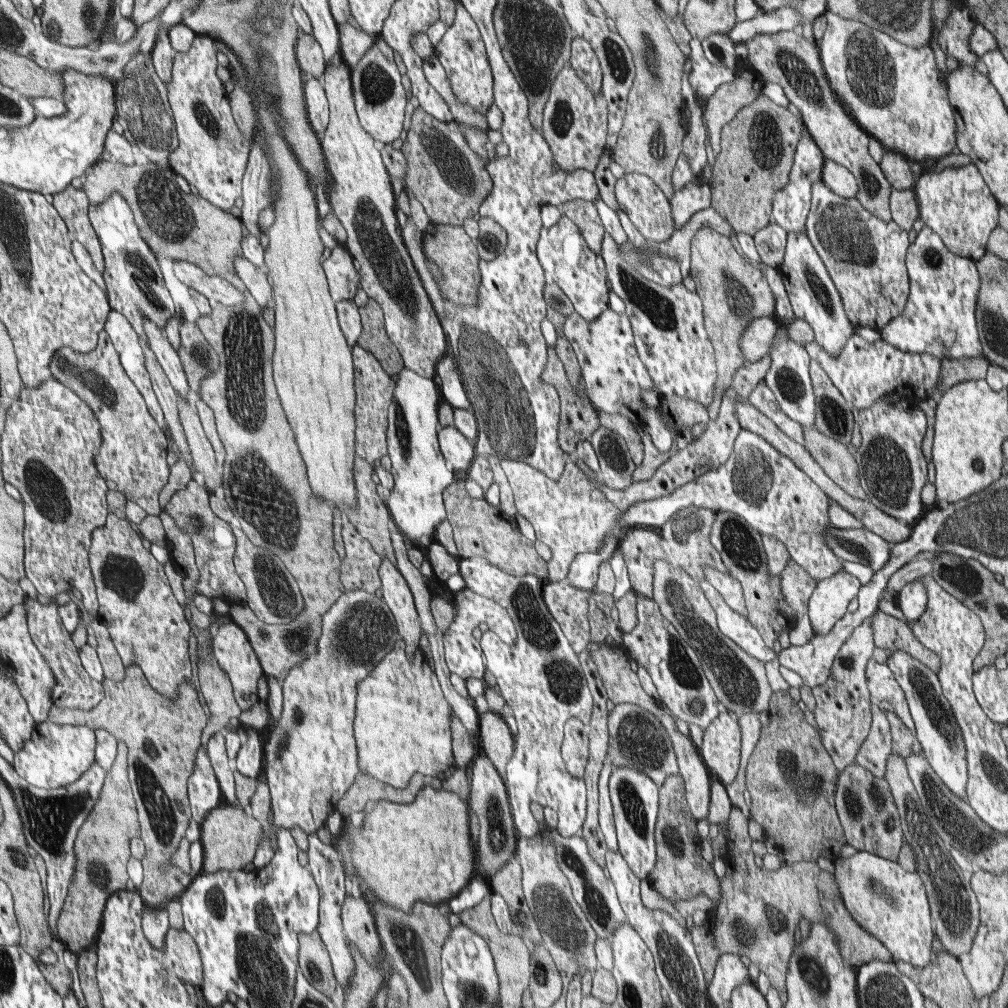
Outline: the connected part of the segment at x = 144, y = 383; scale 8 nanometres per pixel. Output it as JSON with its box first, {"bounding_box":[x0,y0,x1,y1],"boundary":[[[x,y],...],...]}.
{"bounding_box":[105,311,169,429],"boundary":[[[111,311],[105,322],[105,332],[113,342],[113,346],[120,355],[121,366],[125,368],[127,375],[136,384],[145,403],[156,422],[162,425],[162,429],[169,428],[166,423],[161,404],[153,392],[152,376],[145,366],[145,354],[142,351],[137,332],[126,315]]]}

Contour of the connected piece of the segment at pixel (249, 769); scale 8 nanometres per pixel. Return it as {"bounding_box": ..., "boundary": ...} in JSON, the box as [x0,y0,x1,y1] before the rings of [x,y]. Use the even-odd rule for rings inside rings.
{"bounding_box":[235,726,263,778],"boundary":[[[245,726],[238,756],[235,758],[235,769],[250,778],[258,777],[262,770],[263,748],[257,729]]]}

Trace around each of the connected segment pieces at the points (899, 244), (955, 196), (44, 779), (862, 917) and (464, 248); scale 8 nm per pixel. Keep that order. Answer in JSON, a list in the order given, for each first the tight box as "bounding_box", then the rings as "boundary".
[{"bounding_box":[806,180,910,331],"boundary":[[[821,180],[812,183],[811,209],[806,219],[806,233],[818,256],[822,258],[840,300],[844,312],[854,327],[868,327],[880,331],[890,319],[900,315],[906,306],[910,292],[910,278],[906,268],[906,253],[910,242],[908,231],[894,221],[884,222],[870,214],[856,198],[846,198],[830,190]]]},{"bounding_box":[912,164,1000,261],"boundary":[[[975,164],[949,167],[941,172],[924,171],[912,188],[920,208],[920,220],[958,256],[977,261],[987,251],[988,237],[998,224],[1000,204],[986,186]]]},{"bounding_box":[14,720,97,790],"boundary":[[[48,720],[37,723],[32,737],[14,753],[15,771],[40,790],[64,788],[76,782],[96,760],[97,734],[87,726],[59,725]]]},{"bounding_box":[834,851,935,967],"boundary":[[[857,851],[850,858],[838,858],[834,862],[834,879],[842,904],[846,912],[872,936],[884,944],[890,952],[892,961],[896,964],[900,960],[910,963],[913,967],[928,966],[933,958],[935,932],[931,922],[930,904],[926,897],[922,880],[917,873],[908,872],[897,862],[880,858],[865,851]]]},{"bounding_box":[422,222,481,305],"boundary":[[[430,222],[428,226],[422,230],[422,244],[424,253],[428,259],[434,261],[434,265],[438,265],[442,270],[442,282],[436,282],[440,292],[448,301],[456,303],[456,305],[478,305],[478,285],[480,285],[480,270],[478,265],[481,264],[481,258],[474,241],[466,234],[463,226],[452,226],[452,224],[438,224],[438,222]]]}]

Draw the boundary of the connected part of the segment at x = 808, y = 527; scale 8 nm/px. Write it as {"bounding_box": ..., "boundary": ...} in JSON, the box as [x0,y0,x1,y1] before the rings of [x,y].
{"bounding_box":[568,429,844,592],"boundary":[[[740,429],[734,441],[730,458],[719,468],[710,470],[695,480],[676,488],[670,494],[642,500],[630,505],[618,520],[618,530],[606,536],[598,552],[577,554],[569,568],[568,578],[574,588],[588,592],[596,586],[598,569],[604,560],[610,560],[618,549],[620,530],[631,530],[638,524],[661,527],[679,510],[693,506],[713,511],[728,511],[741,516],[761,536],[776,536],[788,547],[788,552],[798,565],[804,567],[816,579],[828,578],[838,571],[844,571],[842,558],[838,558],[832,548],[824,544],[822,535],[828,529],[828,496],[806,475],[793,459],[779,451],[758,433]]]}

